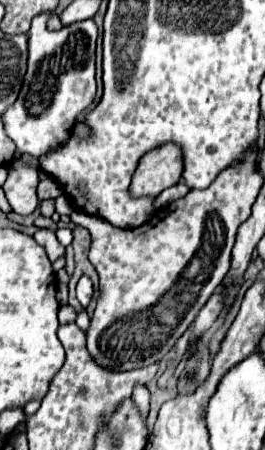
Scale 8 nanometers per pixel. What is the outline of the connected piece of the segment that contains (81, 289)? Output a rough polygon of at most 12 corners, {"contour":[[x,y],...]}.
{"contour":[[80,277],[76,285],[80,305],[88,307],[92,299],[90,277]]}

